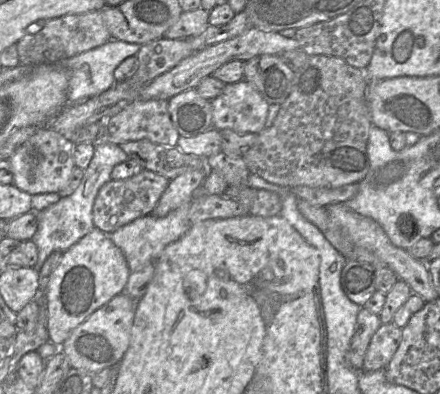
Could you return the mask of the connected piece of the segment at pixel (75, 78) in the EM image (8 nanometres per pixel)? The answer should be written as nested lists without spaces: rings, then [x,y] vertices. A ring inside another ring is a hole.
[[[109,40],[105,44],[90,49],[64,61],[57,62],[68,72],[67,99],[69,105],[79,105],[91,97],[102,94],[110,89],[116,80],[114,71],[127,57],[136,56],[141,45],[119,40]]]

